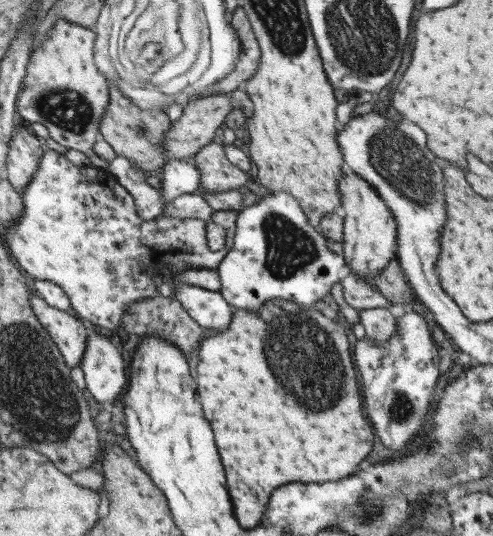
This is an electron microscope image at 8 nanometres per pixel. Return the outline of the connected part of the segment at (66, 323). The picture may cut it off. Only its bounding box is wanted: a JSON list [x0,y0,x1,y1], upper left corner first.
[29,293,90,369]

